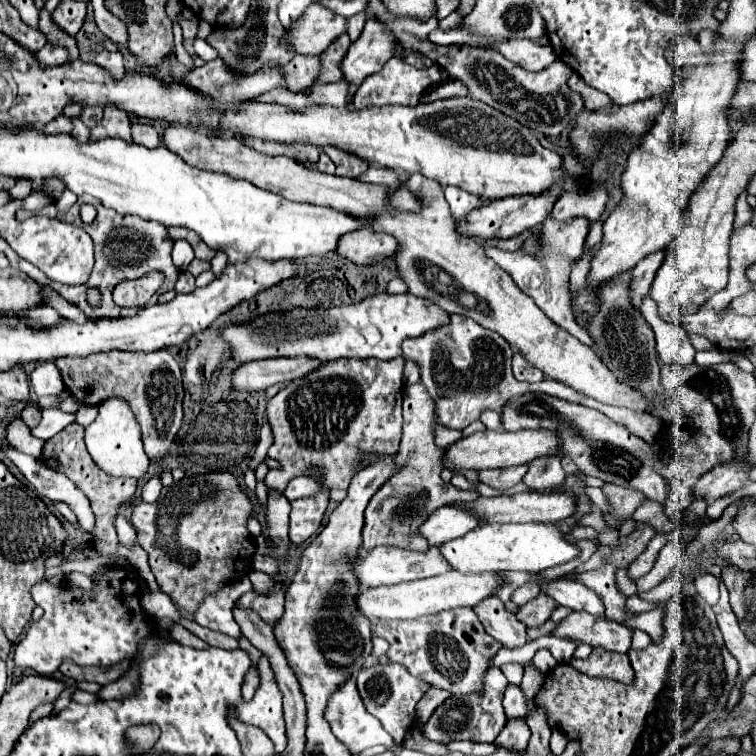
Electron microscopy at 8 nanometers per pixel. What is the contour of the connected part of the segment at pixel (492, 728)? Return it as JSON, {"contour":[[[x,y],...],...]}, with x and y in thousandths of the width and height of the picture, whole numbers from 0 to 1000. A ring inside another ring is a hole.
{"contour":[[[651,884],[646,894],[640,894],[640,921],[598,921],[593,923],[577,942],[569,947],[569,952],[561,958],[561,976],[571,981],[593,984],[598,979],[627,979],[627,981],[653,981],[661,971],[661,963],[669,958],[669,944],[664,937],[667,913],[672,907],[669,894],[661,889],[661,884]]]}

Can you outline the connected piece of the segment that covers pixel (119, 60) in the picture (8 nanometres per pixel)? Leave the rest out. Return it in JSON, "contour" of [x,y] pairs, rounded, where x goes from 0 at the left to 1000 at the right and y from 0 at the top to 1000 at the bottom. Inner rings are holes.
{"contour":[[[135,67],[124,78],[124,83],[143,93],[152,106],[163,102],[165,95],[163,73],[159,67]]]}

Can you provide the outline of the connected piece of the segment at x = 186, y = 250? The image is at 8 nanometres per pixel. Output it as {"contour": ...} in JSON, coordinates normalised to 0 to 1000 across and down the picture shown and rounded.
{"contour":[[[234,317],[228,329],[229,349],[239,358],[246,358],[246,352],[258,341],[251,323],[246,317]]]}

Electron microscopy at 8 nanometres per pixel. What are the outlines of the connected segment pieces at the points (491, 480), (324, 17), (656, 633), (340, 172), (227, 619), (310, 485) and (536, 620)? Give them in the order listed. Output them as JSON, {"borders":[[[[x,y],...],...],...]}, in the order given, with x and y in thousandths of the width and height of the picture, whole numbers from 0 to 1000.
{"borders":[[[[683,616],[683,619],[667,619],[667,622],[635,622],[632,635],[656,648],[672,648],[683,643],[696,624],[698,624],[698,616]]],[[[413,5],[397,26],[392,26],[376,45],[376,56],[399,74],[426,71],[444,48],[455,45],[458,24],[439,21],[434,11],[423,11],[423,5]]],[[[865,804],[860,810],[852,810],[852,812],[844,812],[844,815],[833,815],[823,825],[831,828],[831,831],[847,831],[854,839],[860,839],[862,847],[873,847],[873,836],[876,836],[873,820],[878,820],[878,807],[876,804]]],[[[429,193],[426,196],[429,204],[434,204],[434,209],[444,217],[444,233],[458,233],[458,235],[471,235],[474,230],[487,225],[487,214],[481,214],[479,209],[455,201],[450,196],[442,193]]],[[[320,762],[310,767],[302,778],[294,778],[291,783],[275,786],[265,804],[257,810],[257,820],[278,833],[288,833],[294,839],[302,839],[307,844],[317,844],[317,831],[312,820],[307,817],[307,802],[312,791],[325,786],[333,778],[333,770],[328,762]]],[[[392,630],[378,643],[378,659],[384,664],[394,661],[397,656],[410,656],[413,651],[418,651],[418,635],[410,635],[407,630]]],[[[714,783],[706,794],[689,802],[683,811],[685,820],[690,820],[696,828],[714,828],[722,820],[728,820],[730,810],[738,804],[735,794],[730,794],[730,788]]]]}

